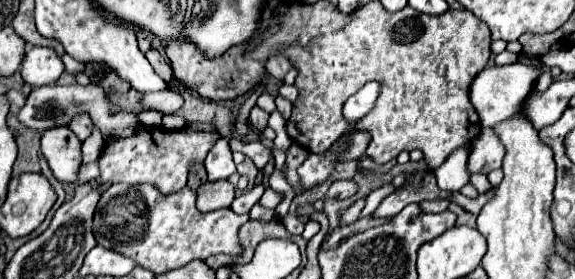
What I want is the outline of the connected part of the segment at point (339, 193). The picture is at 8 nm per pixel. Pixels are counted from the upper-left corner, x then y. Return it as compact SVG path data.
M336 180L336 182L332 182L332 186L328 190L328 198L342 200L342 198L350 198L354 192L356 192L356 184L354 182L350 182L350 180Z

